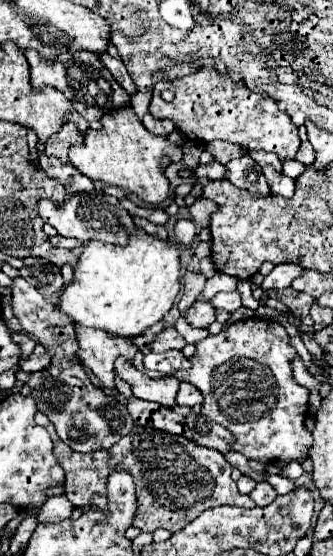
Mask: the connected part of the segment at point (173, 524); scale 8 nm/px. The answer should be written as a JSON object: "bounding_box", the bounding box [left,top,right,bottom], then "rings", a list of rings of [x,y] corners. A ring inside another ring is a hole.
{"bounding_box":[35,413,255,533],"rings":[[[37,413],[35,421],[43,425],[55,445],[55,457],[59,465],[65,469],[65,497],[75,507],[87,507],[93,495],[107,495],[107,477],[113,471],[127,471],[135,481],[135,497],[137,511],[133,519],[133,527],[141,531],[155,531],[159,527],[175,533],[181,531],[187,523],[199,517],[209,507],[219,505],[235,505],[235,507],[255,507],[249,495],[241,495],[237,483],[231,479],[233,467],[227,459],[215,451],[191,443],[185,437],[169,435],[151,427],[133,427],[129,435],[119,439],[115,447],[109,451],[93,451],[93,453],[77,453],[69,445],[65,445],[57,433],[53,423],[45,413]]]}

